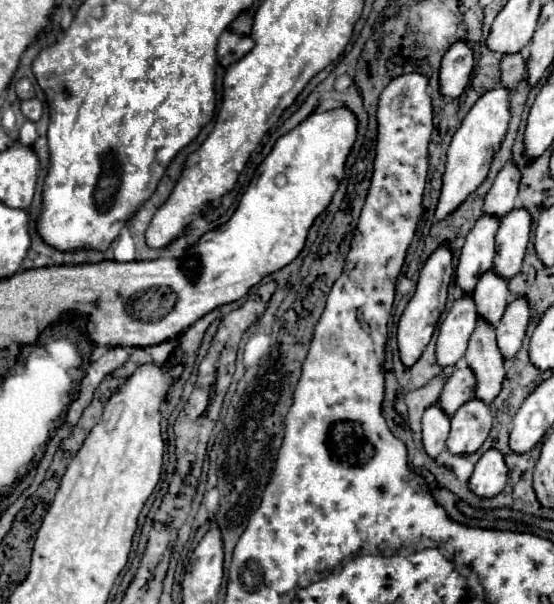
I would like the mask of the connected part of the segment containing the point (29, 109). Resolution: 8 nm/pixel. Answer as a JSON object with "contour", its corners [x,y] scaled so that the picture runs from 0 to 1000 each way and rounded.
{"contour":[[[51,164],[51,167],[40,167],[36,180],[40,180],[43,194],[47,194],[47,197],[54,197],[54,200],[69,200],[69,197],[76,194],[76,171],[72,171],[69,164]]]}

